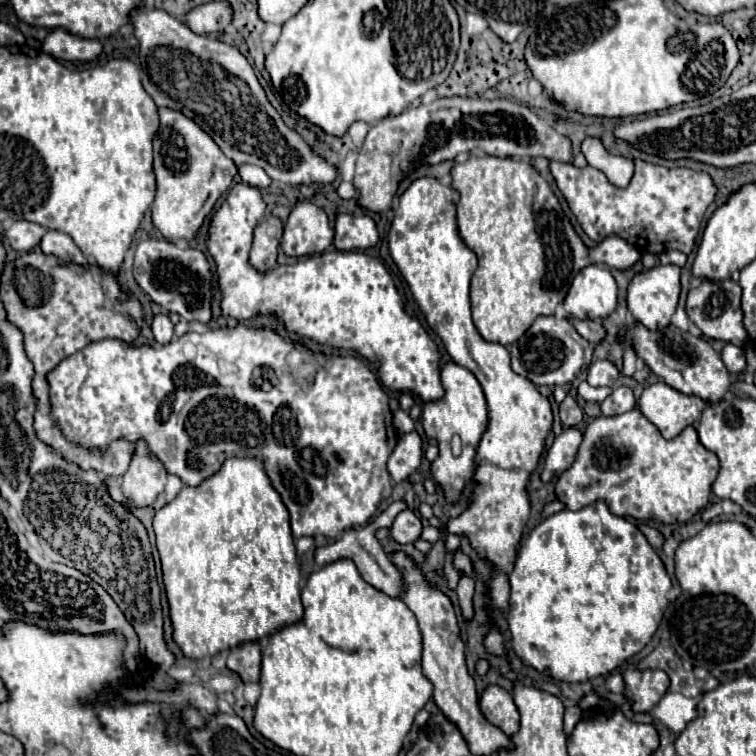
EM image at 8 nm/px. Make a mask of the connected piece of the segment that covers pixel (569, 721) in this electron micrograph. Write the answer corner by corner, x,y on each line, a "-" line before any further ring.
567,706
565,710
565,734
571,736
573,728
577,726
577,722
581,720
581,708
579,706

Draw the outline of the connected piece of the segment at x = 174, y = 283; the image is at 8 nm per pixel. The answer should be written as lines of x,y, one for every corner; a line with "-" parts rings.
147,238
135,250
133,276
137,284
151,296
161,308
179,314
189,324
209,324
211,322
211,302
213,302
213,270
207,256
199,250
183,250
167,240

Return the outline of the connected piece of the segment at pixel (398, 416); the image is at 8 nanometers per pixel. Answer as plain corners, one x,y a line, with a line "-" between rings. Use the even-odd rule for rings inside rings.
401,409
393,413
393,425
399,435
409,433
415,429
415,422
411,419
409,413

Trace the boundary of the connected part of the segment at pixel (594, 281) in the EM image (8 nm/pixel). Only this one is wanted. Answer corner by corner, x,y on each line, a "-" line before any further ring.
591,264
575,276
563,308
573,320
607,318
617,308
617,284
609,270

